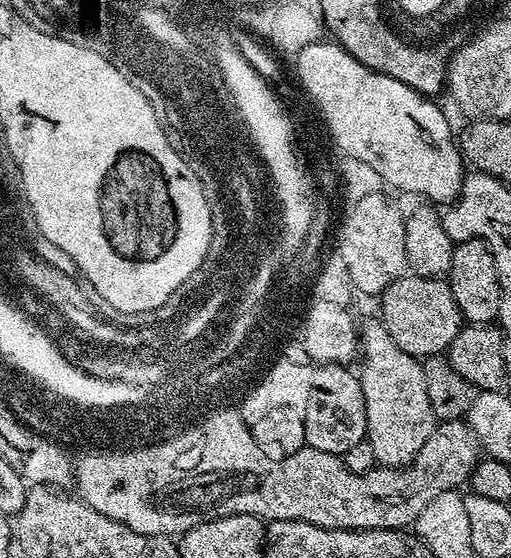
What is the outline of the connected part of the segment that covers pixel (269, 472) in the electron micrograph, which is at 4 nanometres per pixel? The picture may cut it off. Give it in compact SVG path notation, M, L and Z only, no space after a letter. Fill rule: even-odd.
M234 410L232 414L217 414L217 418L213 418L213 422L209 422L209 426L201 426L201 430L184 433L184 437L177 438L177 442L169 442L169 445L157 446L156 449L143 450L140 453L98 455L95 458L85 459L85 463L83 463L83 488L76 490L75 494L80 501L85 502L91 508L95 508L95 512L99 512L116 522L121 522L135 532L143 532L144 534L180 536L199 524L207 524L211 520L219 520L236 514L250 514L264 520L266 523L278 522L279 520L300 520L300 522L306 522L307 524L315 524L319 528L331 528L332 530L405 530L416 523L419 512L423 512L423 508L427 508L427 504L431 504L431 500L435 500L435 496L440 496L442 492L448 490L457 490L461 488L464 482L466 485L472 479L473 472L476 470L482 454L481 445L477 443L475 432L469 426L468 421L441 422L434 425L431 436L427 436L427 444L423 444L423 448L413 458L412 462L396 468L378 464L365 474L356 474L351 472L351 468L347 468L344 457L331 452L319 452L319 448L311 448L306 445L293 454L286 454L281 457L274 456L253 439L240 413Z

